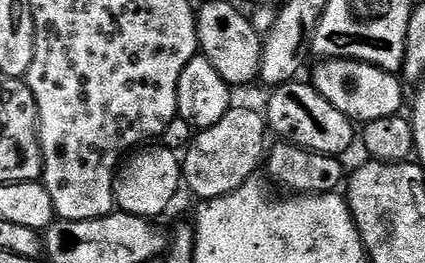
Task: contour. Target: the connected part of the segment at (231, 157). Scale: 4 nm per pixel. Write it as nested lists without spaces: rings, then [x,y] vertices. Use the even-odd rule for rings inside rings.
[[[230,105],[223,120],[219,120],[219,124],[208,126],[205,130],[200,131],[196,135],[198,138],[190,144],[189,151],[183,154],[183,182],[187,190],[189,186],[190,192],[197,197],[197,200],[218,198],[235,192],[235,188],[239,188],[258,173],[257,169],[259,171],[262,169],[263,159],[267,154],[265,134],[267,135],[267,123],[265,115],[260,109],[252,110],[249,106]]]

